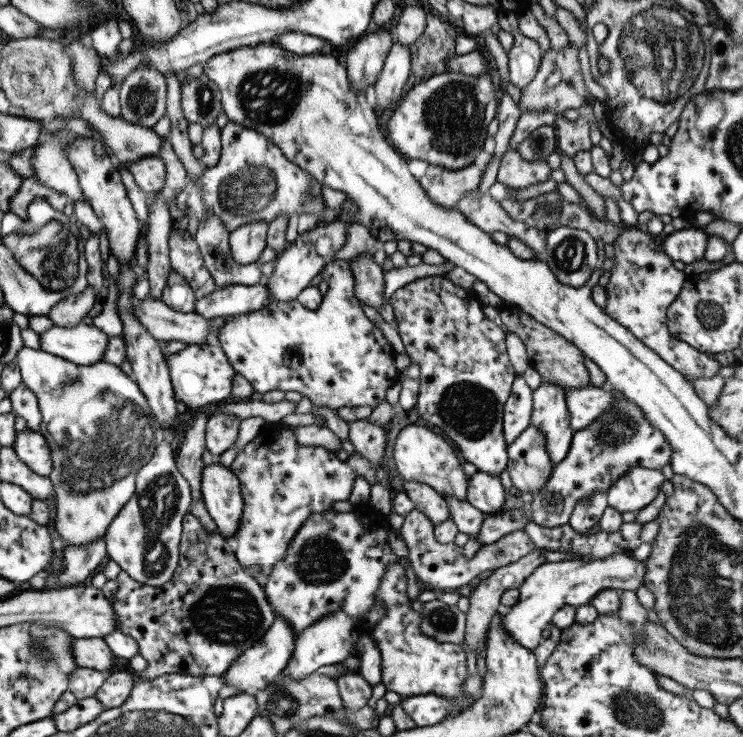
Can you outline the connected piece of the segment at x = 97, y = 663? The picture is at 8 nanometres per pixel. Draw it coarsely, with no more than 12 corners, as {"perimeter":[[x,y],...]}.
{"perimeter":[[103,638],[73,639],[76,666],[99,672],[119,659]]}

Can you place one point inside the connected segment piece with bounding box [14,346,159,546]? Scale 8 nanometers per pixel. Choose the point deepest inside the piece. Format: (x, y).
(95, 421)

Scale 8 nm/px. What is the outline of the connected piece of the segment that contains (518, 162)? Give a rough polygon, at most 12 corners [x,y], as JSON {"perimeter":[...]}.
{"perimeter":[[505,151],[496,181],[520,189],[549,179],[543,158]]}

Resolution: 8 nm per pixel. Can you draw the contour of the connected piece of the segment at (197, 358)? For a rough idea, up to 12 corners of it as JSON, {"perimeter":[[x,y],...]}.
{"perimeter":[[221,348],[164,356],[174,398],[193,411],[230,394]]}

